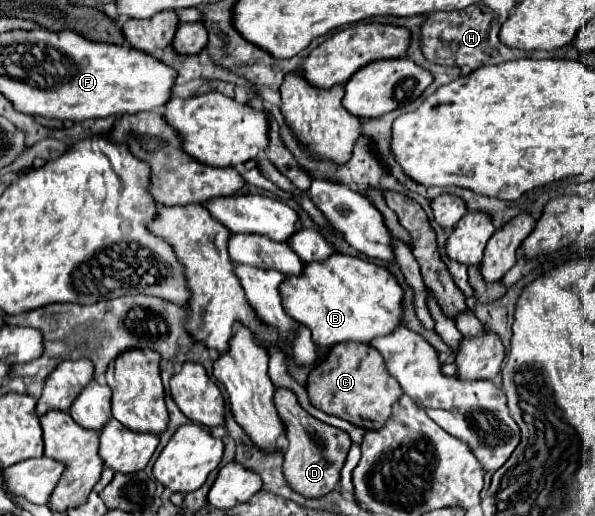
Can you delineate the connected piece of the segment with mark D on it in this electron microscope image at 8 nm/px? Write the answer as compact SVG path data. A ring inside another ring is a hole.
M276 388L274 406L276 406L278 414L282 416L286 438L288 438L288 448L284 450L284 476L288 480L288 484L296 492L310 496L310 498L318 498L318 496L332 492L336 482L340 480L340 470L344 466L348 448L352 444L348 432L334 428L330 424L324 424L318 418L310 416L298 404L296 394L290 388ZM310 434L314 434L314 438L322 438L322 446L324 446L322 450L318 450L318 446L314 446L314 438L310 438Z

